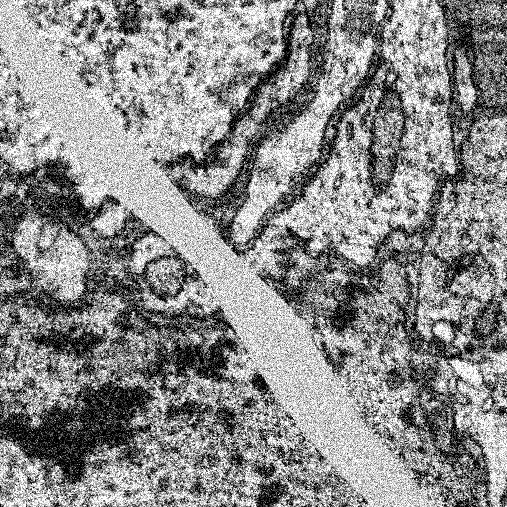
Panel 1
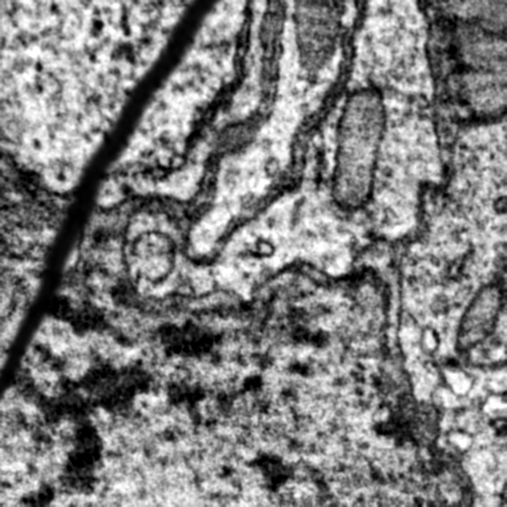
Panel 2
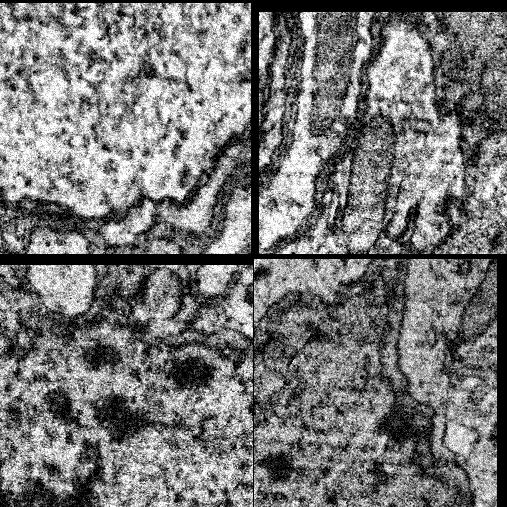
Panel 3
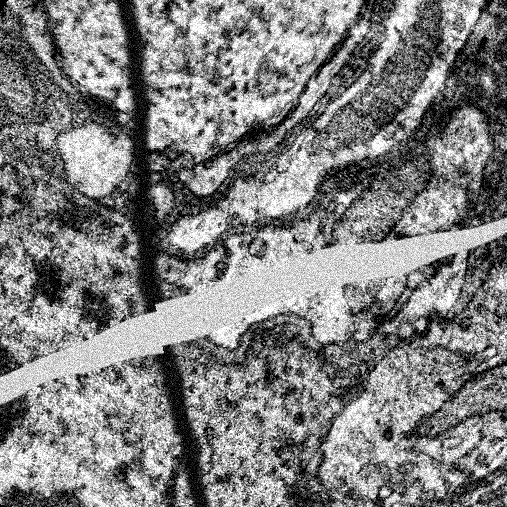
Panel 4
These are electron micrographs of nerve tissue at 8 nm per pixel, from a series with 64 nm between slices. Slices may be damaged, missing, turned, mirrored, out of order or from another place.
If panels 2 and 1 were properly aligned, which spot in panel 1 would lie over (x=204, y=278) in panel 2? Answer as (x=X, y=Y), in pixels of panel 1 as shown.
(x=208, y=301)

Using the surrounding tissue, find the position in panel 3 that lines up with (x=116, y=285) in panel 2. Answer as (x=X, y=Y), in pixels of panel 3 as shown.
(x=130, y=320)

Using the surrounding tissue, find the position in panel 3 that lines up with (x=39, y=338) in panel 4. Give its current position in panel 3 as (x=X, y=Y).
(x=74, y=465)

